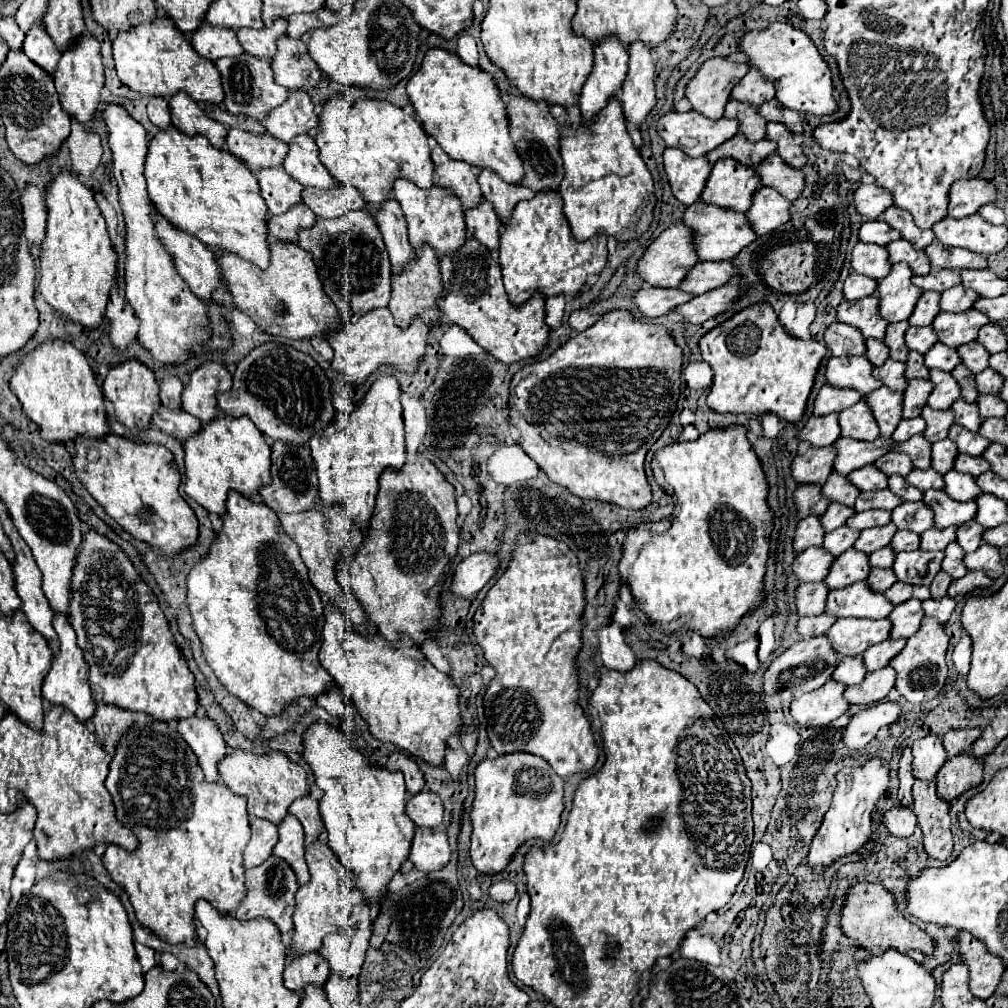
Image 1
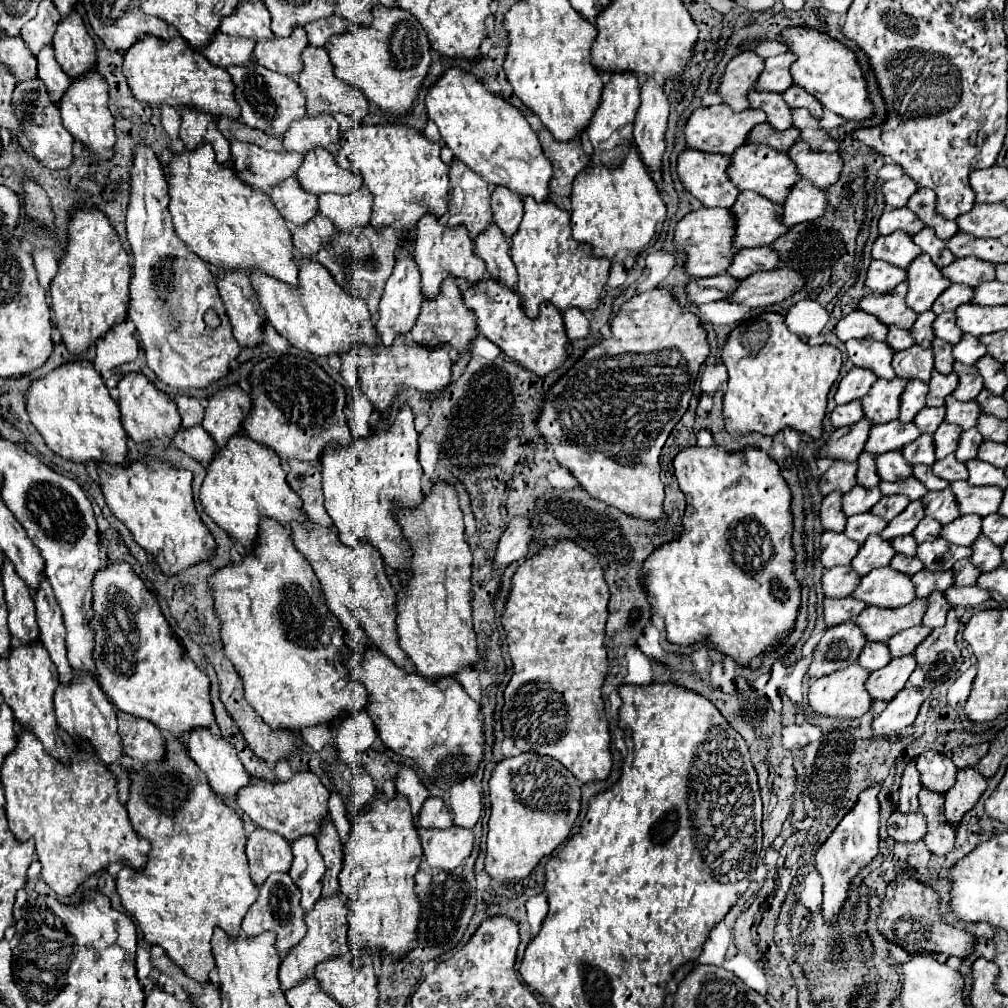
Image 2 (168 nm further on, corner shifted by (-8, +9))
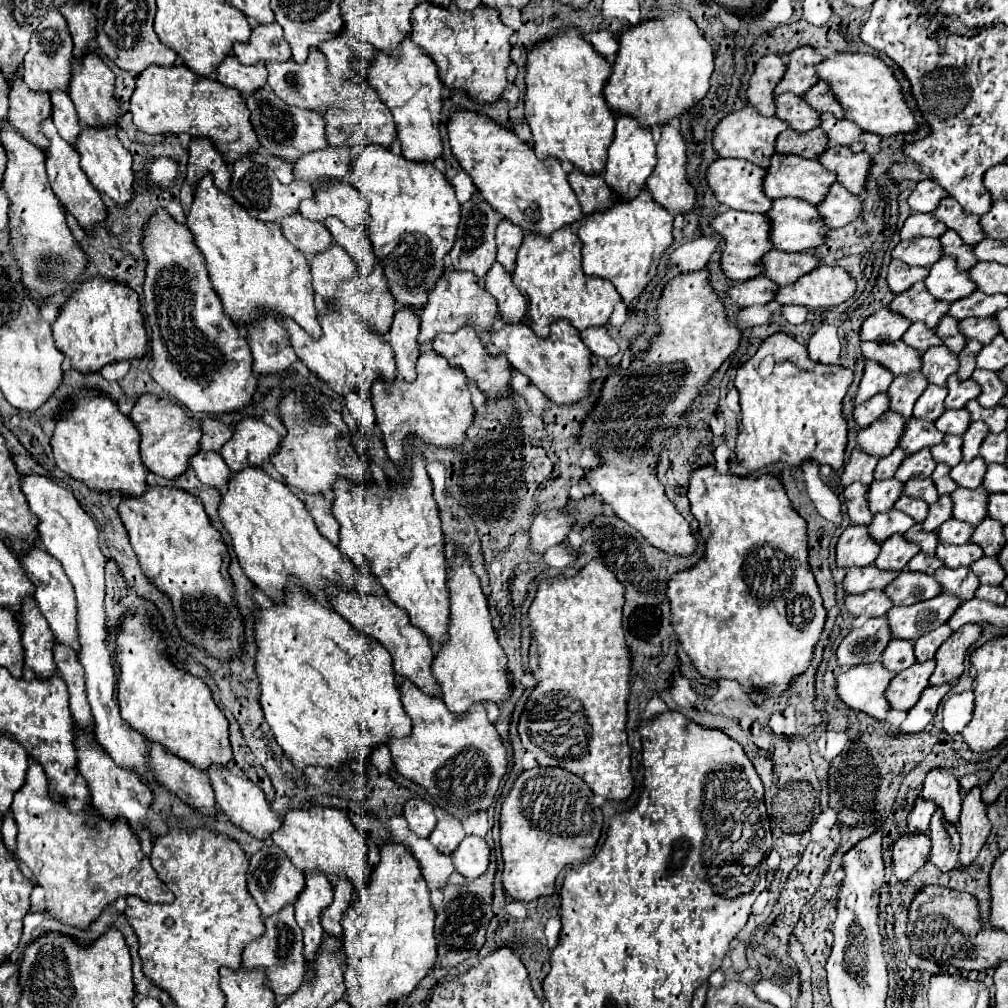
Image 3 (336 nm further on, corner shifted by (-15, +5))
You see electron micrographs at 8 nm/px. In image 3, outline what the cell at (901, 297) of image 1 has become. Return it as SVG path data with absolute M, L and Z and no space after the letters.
M942 256L938 262L934 262L924 284L926 290L942 302L960 300L976 290L974 282L968 278L968 272L960 272L956 268L956 260L948 256Z

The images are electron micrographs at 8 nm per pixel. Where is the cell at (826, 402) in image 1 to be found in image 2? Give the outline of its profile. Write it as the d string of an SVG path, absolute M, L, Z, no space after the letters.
M851 368L845 378L839 382L839 388L837 388L837 394L835 394L835 402L837 404L847 404L851 400L857 400L857 398L863 398L873 382L877 380L877 376L867 370L867 368Z

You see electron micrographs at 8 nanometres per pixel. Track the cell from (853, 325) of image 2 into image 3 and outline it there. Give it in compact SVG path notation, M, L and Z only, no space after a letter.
M882 308L866 318L860 328L860 340L876 340L876 342L896 342L908 330L912 322L894 314L888 308Z

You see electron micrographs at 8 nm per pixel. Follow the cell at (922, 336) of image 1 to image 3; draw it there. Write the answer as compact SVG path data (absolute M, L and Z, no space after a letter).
M964 318L958 322L958 328L964 334L964 338L978 340L982 344L988 344L996 334L1000 334L992 318Z

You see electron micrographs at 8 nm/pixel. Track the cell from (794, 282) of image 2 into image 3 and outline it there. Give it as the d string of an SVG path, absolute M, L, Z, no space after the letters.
M820 264L816 270L798 278L792 286L780 286L776 302L798 304L806 308L830 308L848 300L856 290L854 280L838 266Z

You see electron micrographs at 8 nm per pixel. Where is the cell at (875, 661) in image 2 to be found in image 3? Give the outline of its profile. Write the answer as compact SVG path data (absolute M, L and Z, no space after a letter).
M894 638L882 654L882 666L886 670L892 670L894 674L906 670L914 662L916 662L916 658L914 658L914 650L912 650L912 642L908 642L908 640Z

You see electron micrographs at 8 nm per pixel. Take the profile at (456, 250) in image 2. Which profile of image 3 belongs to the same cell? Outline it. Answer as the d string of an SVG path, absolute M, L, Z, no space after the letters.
M444 268L440 282L436 282L432 294L428 294L428 306L424 306L424 310L420 312L422 324L418 342L420 346L424 344L428 348L428 344L438 332L456 332L462 324L472 324L478 332L488 332L492 330L494 314L496 314L496 300L492 300L488 290L484 290L482 282L476 282L476 278L468 274L468 270L460 274L460 270Z

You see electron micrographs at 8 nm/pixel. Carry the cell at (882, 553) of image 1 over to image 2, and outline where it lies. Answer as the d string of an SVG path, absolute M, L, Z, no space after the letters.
M909 534L909 536L899 536L899 538L893 538L889 540L891 546L899 552L899 554L905 554L905 556L915 556L917 554L917 542L915 542L915 536Z

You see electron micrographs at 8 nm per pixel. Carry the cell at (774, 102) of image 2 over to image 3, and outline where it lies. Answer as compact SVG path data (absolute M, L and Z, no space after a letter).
M780 94L776 96L776 116L780 116L792 130L808 132L820 124L820 114L812 110L802 96Z

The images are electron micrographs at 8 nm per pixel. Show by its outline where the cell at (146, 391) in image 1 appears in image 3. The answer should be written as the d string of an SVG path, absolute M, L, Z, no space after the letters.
M142 394L136 400L130 418L142 436L140 452L146 468L164 478L174 478L184 474L188 468L188 458L200 450L200 436L202 436L200 422L182 412L182 406L178 402L170 398L158 398L154 394Z

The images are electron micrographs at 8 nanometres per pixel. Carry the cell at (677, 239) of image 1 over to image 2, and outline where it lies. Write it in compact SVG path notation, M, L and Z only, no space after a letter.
M701 208L687 214L675 232L675 242L683 242L683 252L687 254L685 272L701 278L701 276L717 276L723 274L737 250L733 248L733 232L735 232L735 216L729 214L729 208Z

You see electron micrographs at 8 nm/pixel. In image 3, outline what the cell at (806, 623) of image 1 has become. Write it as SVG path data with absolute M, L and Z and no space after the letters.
M868 590L868 592L856 594L856 596L848 594L844 598L844 606L856 618L860 618L860 616L872 618L872 616L884 616L888 612L888 608L892 608L892 602L884 596L882 590Z

